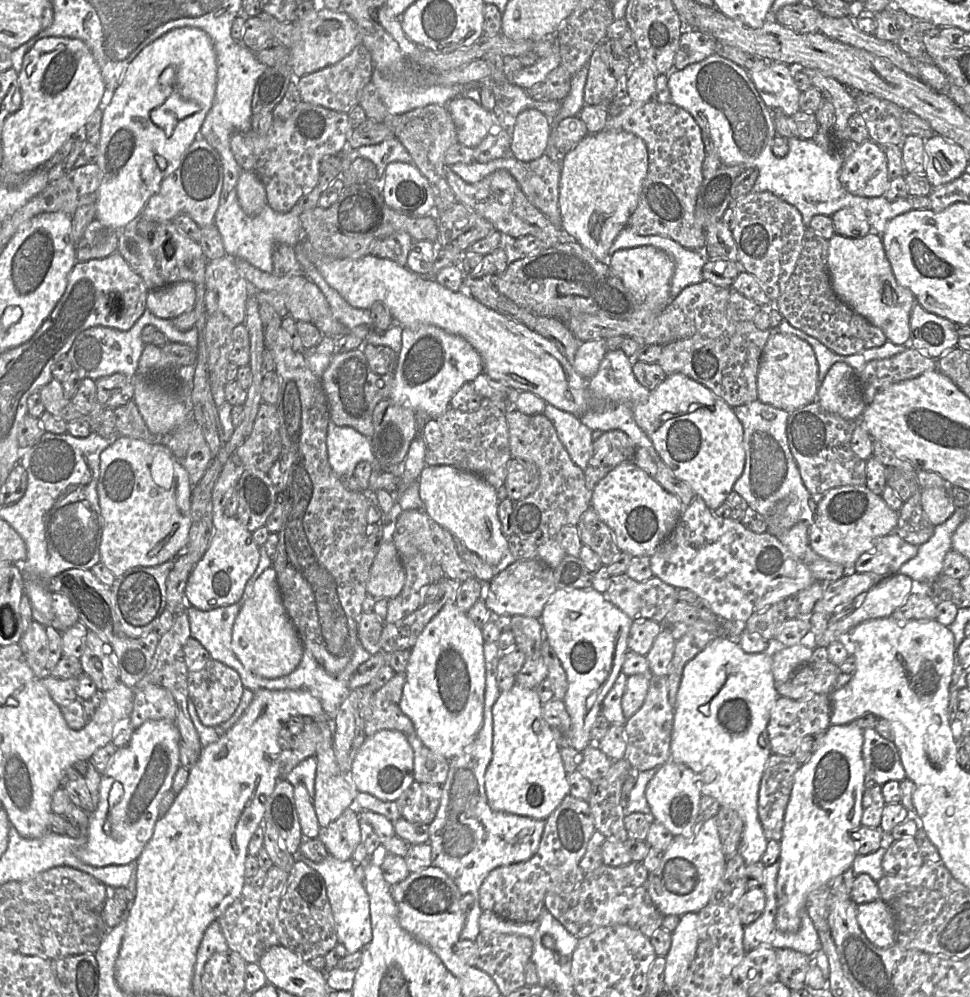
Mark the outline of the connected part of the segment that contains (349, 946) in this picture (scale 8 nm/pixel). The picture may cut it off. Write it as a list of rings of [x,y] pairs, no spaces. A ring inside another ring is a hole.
[[[300,851],[293,855],[297,861],[304,862],[323,877],[335,922],[338,943],[345,947],[347,954],[361,951],[372,939],[372,927],[369,897],[363,882],[356,877],[356,865],[353,860],[340,861],[328,854],[322,862],[318,863],[309,860]]]

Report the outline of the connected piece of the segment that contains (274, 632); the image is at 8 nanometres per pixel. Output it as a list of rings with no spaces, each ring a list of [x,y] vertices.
[[[274,568],[264,570],[255,581],[253,592],[242,605],[233,624],[231,646],[243,666],[252,674],[263,678],[281,678],[292,673],[299,665],[305,648],[284,607]]]

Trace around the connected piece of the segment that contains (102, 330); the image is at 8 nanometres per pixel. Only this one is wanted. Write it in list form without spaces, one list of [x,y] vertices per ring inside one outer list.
[[[146,309],[142,316],[127,331],[105,326],[93,326],[84,330],[75,338],[66,354],[66,358],[70,361],[73,371],[76,371],[81,378],[97,380],[100,377],[114,373],[133,378],[137,375],[139,359],[145,345],[141,339],[141,333],[146,325],[155,326],[158,331],[166,336],[168,342],[186,344],[197,350],[198,330],[196,326],[187,331],[180,331],[175,327],[173,319],[156,317]]]

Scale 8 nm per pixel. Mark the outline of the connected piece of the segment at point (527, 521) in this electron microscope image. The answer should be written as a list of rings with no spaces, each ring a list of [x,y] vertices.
[[[510,410],[506,414],[506,420],[512,458],[534,463],[539,470],[540,476],[537,489],[529,496],[514,502],[510,524],[514,534],[529,539],[539,546],[555,538],[562,527],[578,524],[582,514],[590,507],[591,491],[586,487],[584,471],[573,463],[558,438],[554,425],[544,413],[527,415],[518,410]]]

